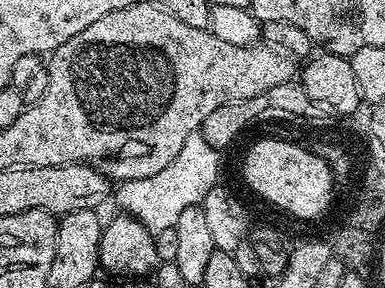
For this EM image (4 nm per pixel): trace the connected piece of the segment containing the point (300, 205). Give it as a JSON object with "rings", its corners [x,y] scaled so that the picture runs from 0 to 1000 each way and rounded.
{"rings":[[[678,479],[636,535],[636,632],[688,701],[743,729],[751,743],[790,750],[849,722],[855,705],[852,608],[829,576],[823,549],[797,531],[779,490],[738,493],[730,479]]]}

